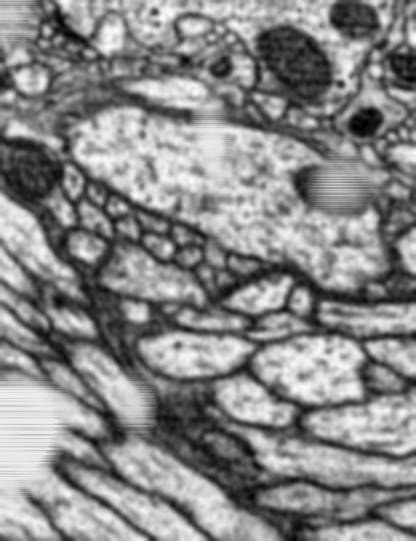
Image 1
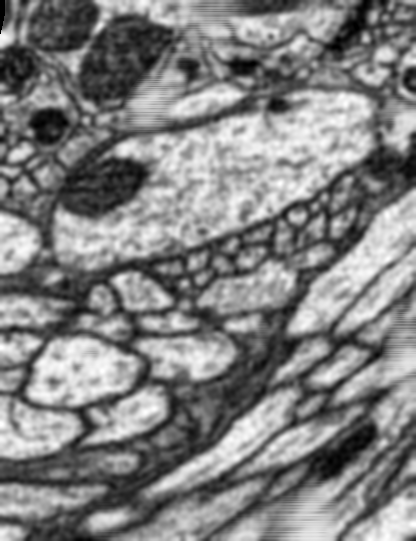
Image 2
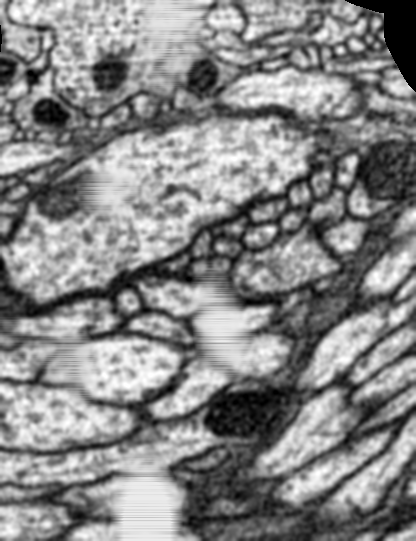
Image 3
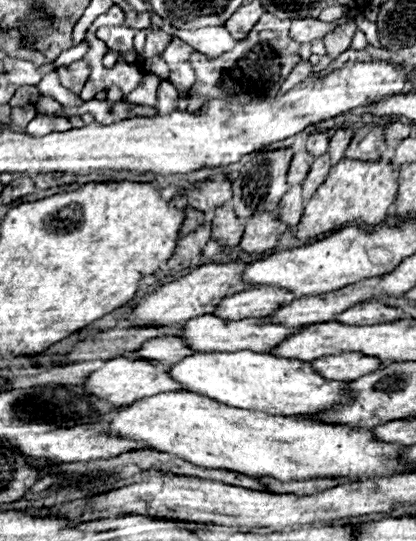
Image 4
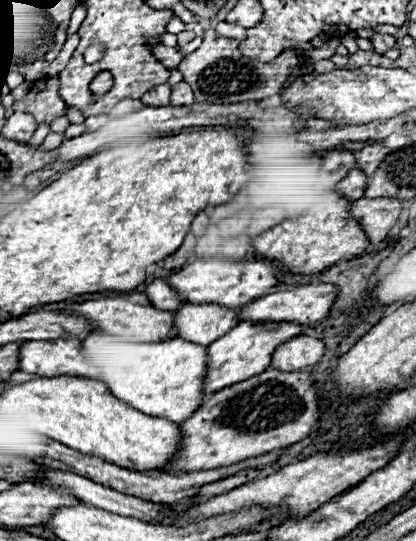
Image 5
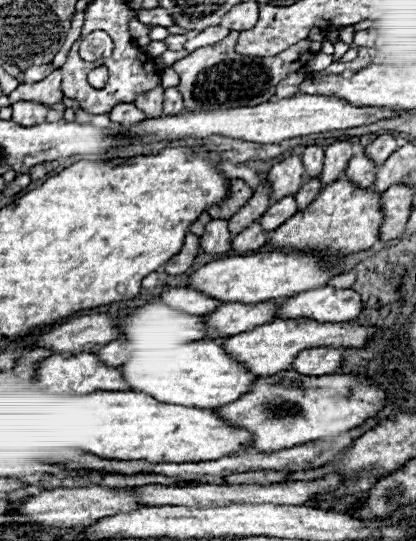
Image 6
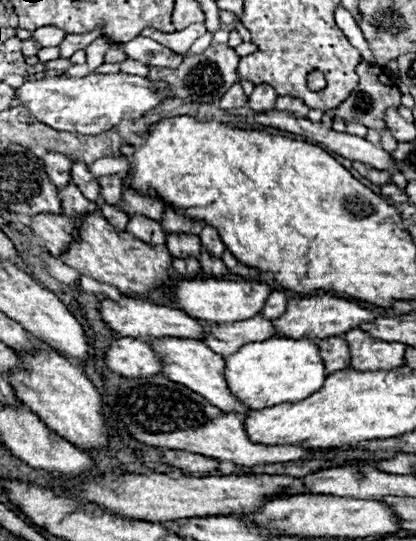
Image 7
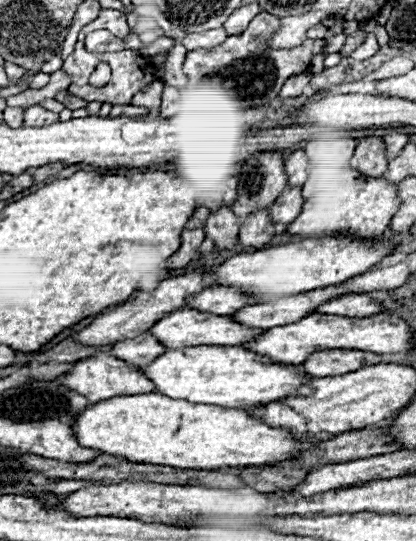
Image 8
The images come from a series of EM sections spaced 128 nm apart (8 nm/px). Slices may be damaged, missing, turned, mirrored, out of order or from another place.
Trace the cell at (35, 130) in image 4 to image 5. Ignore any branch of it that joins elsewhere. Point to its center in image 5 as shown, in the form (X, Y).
(23, 127)

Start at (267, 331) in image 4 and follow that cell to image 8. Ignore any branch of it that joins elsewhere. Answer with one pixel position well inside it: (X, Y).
(187, 328)

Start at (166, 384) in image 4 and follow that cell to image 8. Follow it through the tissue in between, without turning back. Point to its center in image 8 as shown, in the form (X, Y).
(100, 378)

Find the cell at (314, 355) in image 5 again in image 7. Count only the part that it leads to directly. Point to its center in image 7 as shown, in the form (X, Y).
(129, 357)

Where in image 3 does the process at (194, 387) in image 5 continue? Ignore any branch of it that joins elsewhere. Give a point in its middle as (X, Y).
(123, 370)

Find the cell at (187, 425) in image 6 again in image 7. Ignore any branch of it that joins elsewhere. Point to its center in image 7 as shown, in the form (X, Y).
(344, 408)

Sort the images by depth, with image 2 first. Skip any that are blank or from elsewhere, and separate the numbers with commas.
2, 1, 3, 7, 5, 6, 8, 4

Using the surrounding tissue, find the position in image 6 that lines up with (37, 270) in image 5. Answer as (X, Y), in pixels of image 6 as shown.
(37, 274)

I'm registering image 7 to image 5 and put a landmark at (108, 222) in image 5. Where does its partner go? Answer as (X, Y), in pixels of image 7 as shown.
(305, 227)

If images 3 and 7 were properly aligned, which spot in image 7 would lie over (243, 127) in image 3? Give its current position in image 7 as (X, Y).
(173, 130)

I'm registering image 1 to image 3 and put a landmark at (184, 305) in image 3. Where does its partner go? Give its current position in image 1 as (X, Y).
(231, 305)

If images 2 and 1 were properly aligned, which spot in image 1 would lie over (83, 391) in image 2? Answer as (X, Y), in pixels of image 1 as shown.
(332, 391)

